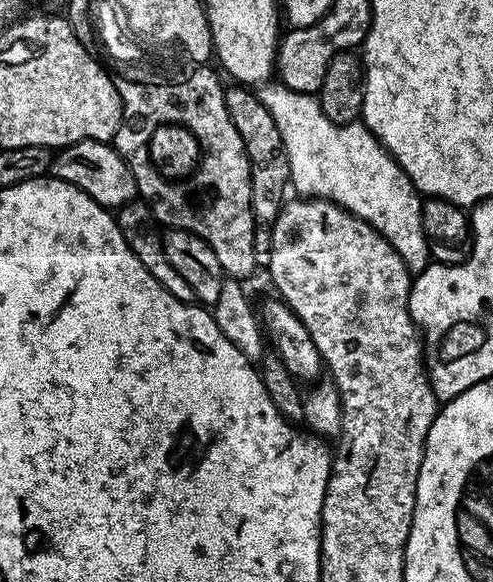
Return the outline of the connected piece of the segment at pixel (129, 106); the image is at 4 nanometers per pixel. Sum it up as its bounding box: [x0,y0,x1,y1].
[112,65,258,281]

